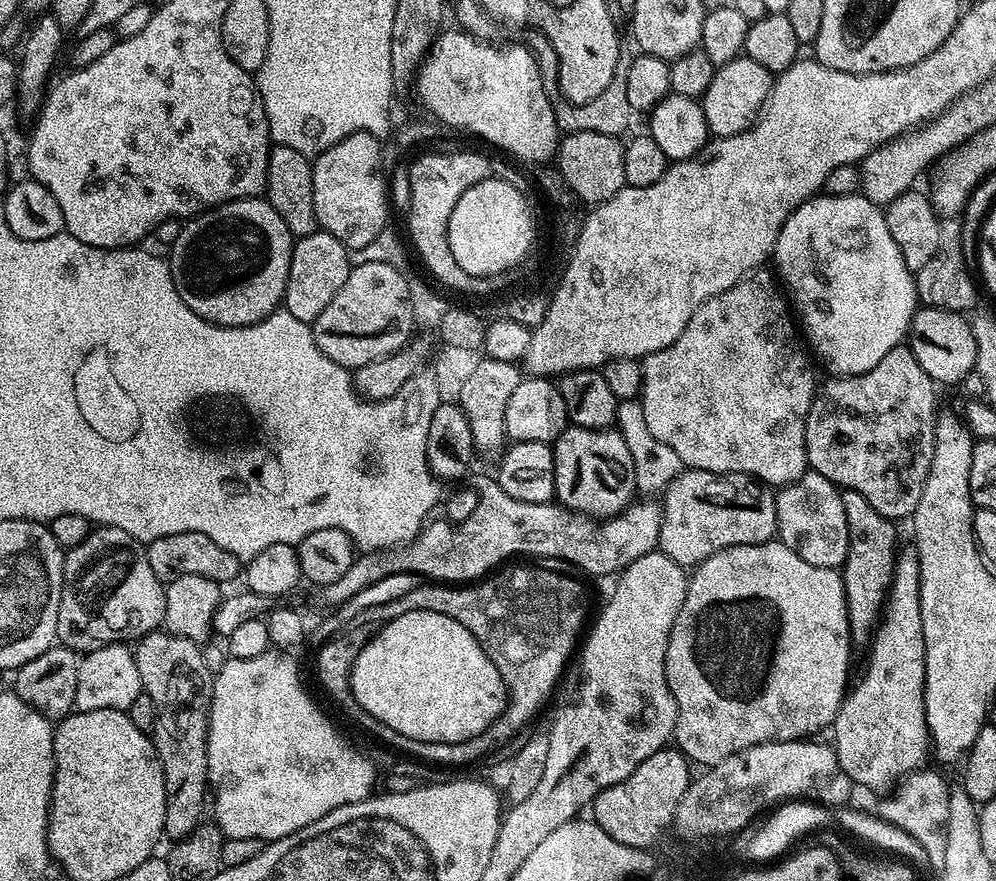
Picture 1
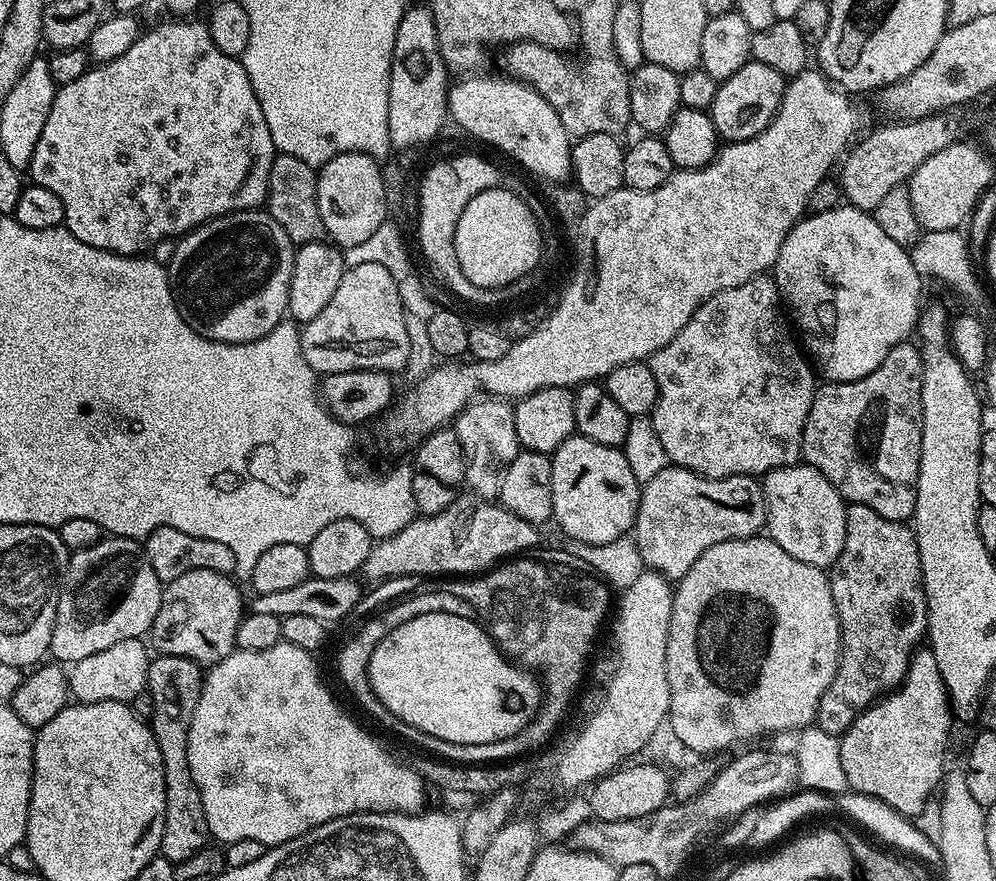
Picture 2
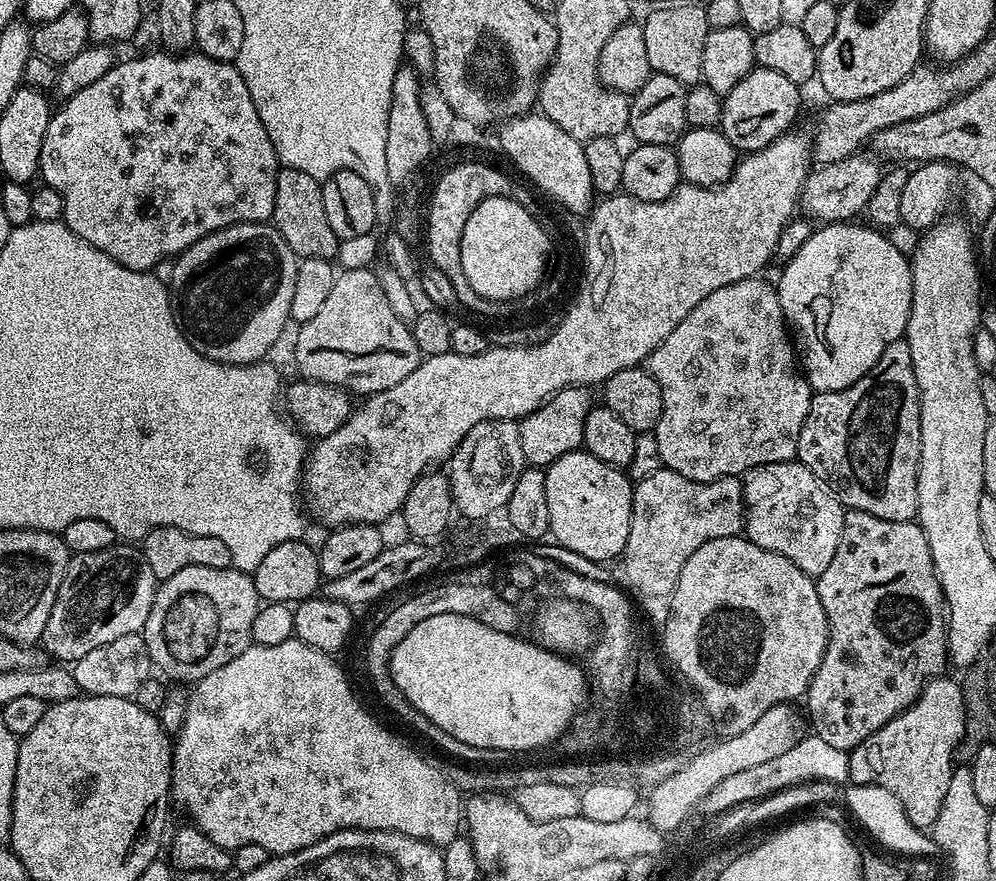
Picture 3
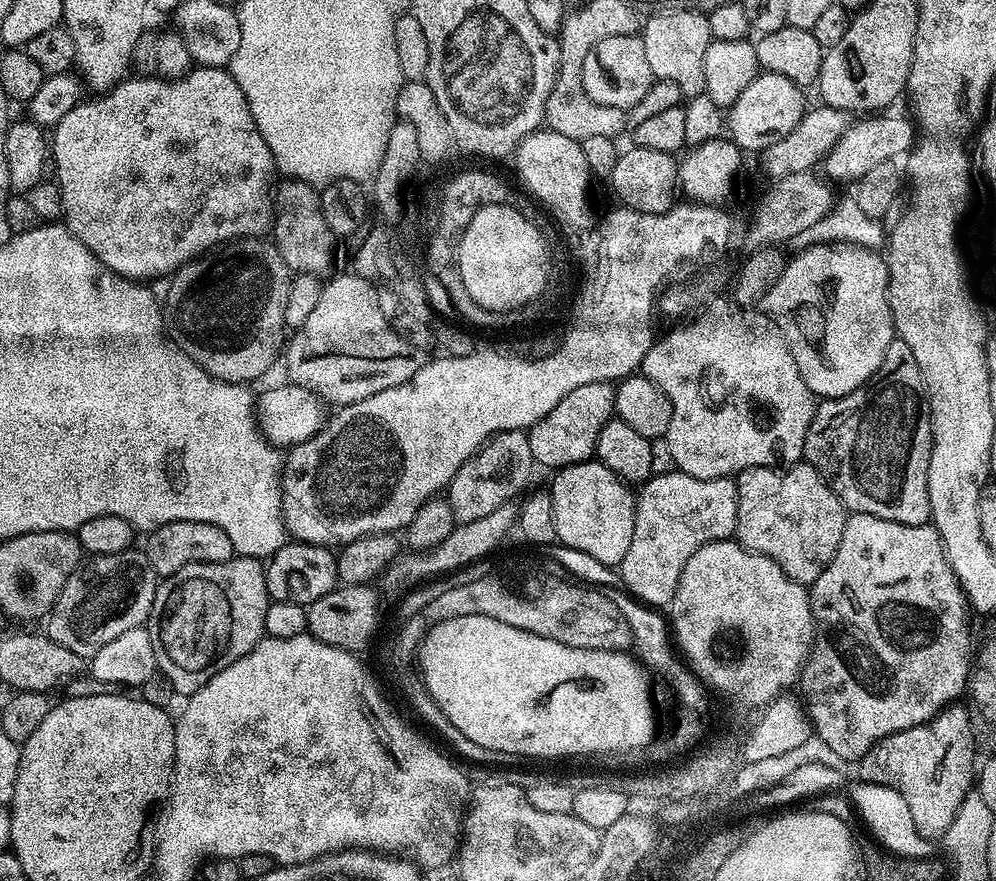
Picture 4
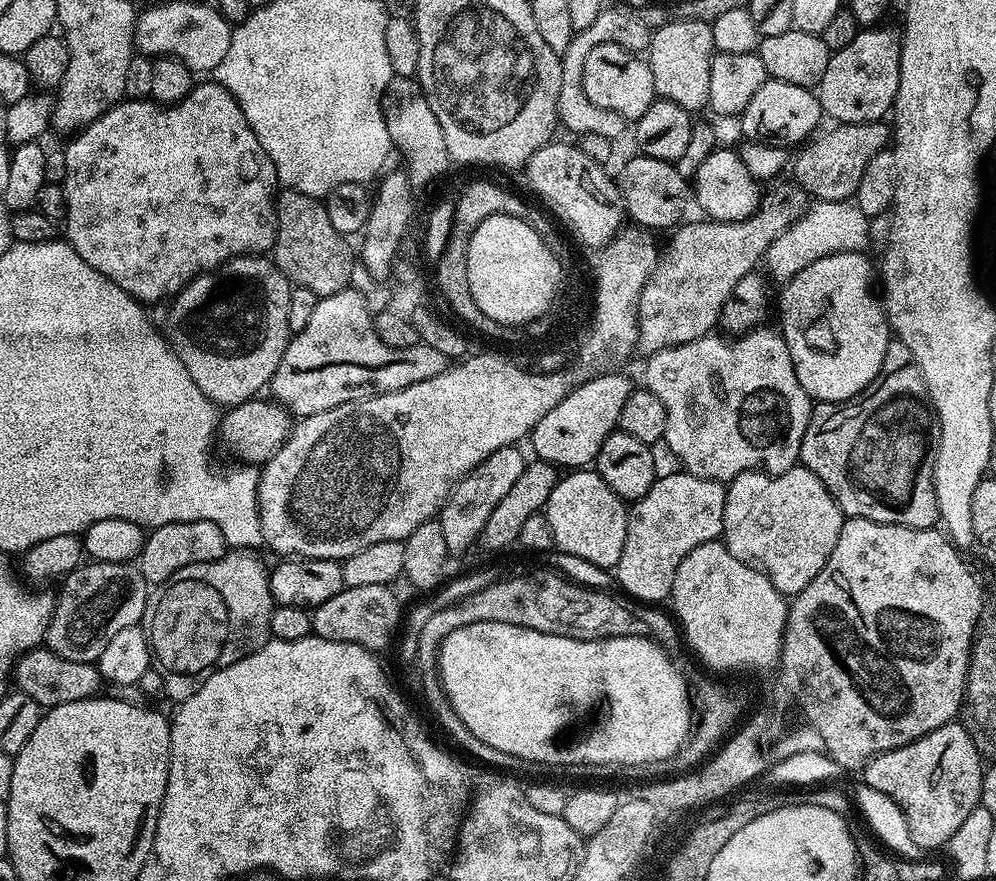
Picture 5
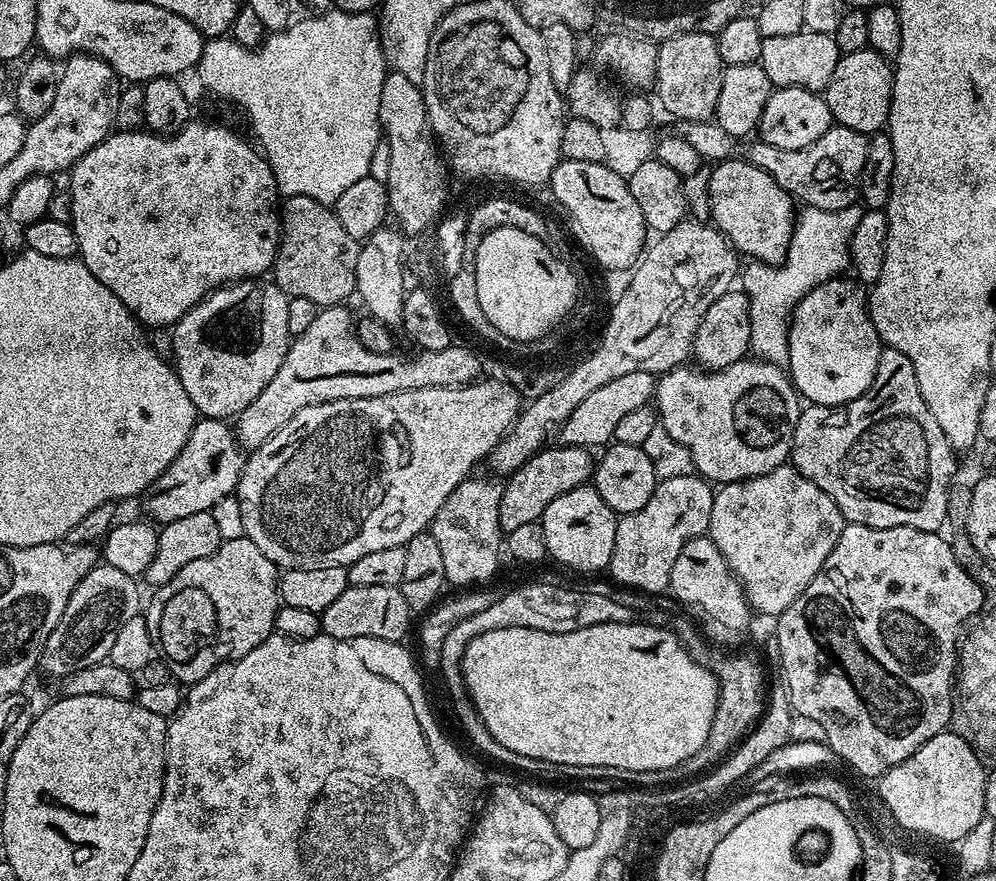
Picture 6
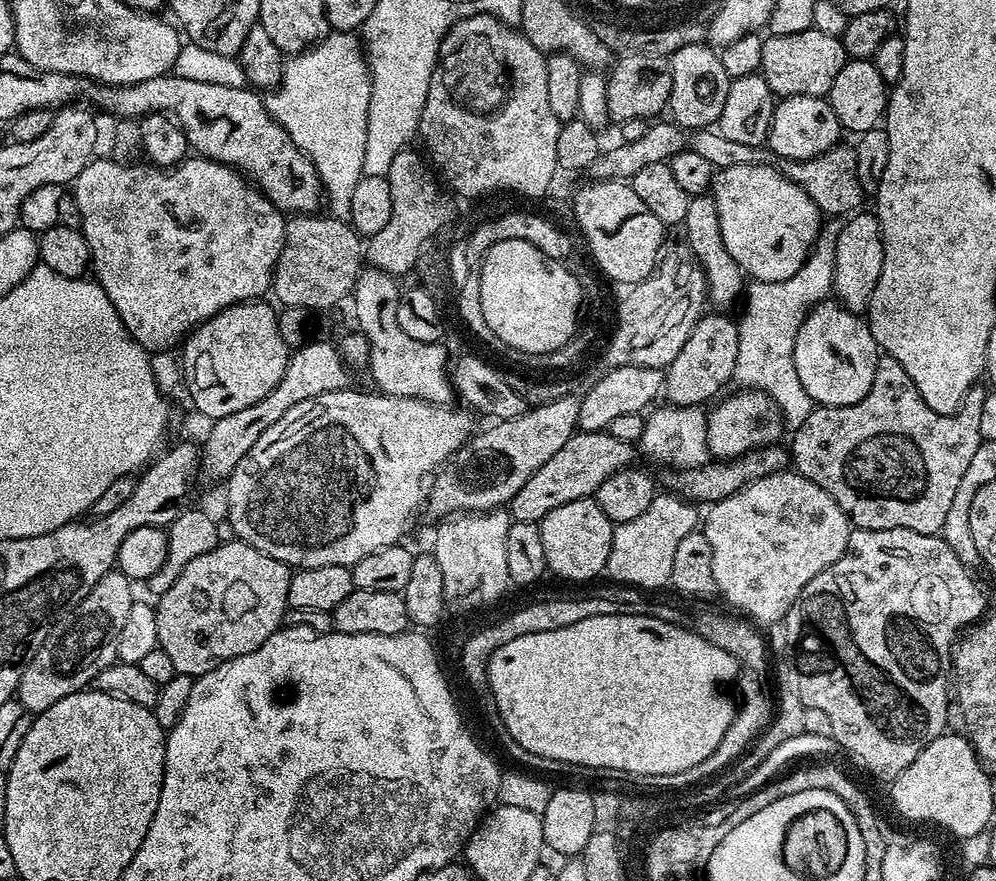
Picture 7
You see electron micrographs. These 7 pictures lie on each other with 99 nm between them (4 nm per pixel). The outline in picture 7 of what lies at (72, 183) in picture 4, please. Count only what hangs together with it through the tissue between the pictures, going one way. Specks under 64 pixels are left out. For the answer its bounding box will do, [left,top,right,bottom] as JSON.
[70,154,285,354]

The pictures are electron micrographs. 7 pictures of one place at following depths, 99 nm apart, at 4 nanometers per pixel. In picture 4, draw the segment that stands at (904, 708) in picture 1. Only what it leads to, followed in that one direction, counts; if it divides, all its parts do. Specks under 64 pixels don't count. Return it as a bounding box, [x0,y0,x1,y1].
[858,706,978,838]

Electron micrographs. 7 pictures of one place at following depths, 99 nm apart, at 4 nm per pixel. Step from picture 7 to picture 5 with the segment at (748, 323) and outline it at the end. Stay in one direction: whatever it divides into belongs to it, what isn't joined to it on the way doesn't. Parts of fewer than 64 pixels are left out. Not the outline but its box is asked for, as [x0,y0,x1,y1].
[763,200,870,286]

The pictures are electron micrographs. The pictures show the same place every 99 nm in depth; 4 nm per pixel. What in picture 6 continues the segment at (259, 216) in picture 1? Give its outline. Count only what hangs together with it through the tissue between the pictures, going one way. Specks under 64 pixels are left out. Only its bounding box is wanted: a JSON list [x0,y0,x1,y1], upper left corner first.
[171,279,290,421]

